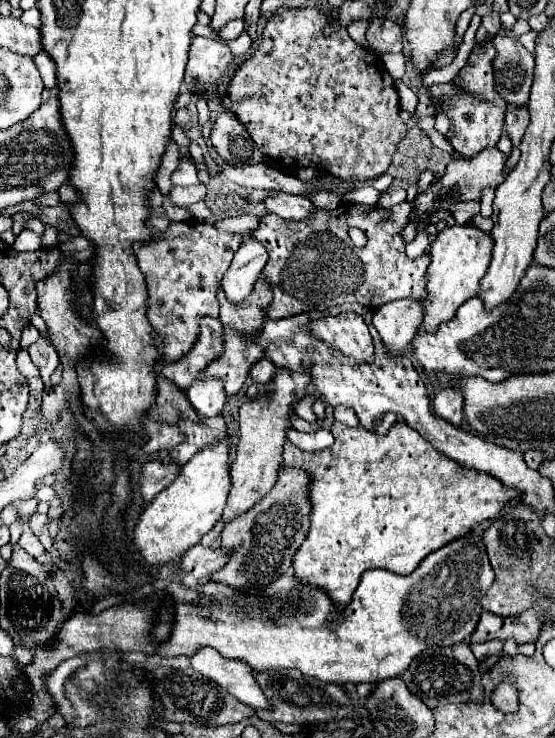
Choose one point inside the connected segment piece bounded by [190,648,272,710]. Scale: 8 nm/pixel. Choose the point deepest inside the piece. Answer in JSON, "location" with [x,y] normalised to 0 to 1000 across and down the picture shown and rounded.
{"location":[425,917]}

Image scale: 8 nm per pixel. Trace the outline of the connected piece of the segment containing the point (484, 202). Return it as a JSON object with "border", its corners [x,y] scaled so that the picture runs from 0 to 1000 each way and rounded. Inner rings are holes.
{"border":[[[874,255],[868,259],[867,285],[865,285],[865,290],[868,294],[881,295],[886,291],[886,287],[888,287],[886,274],[888,274],[890,267],[892,267],[890,256]],[[876,260],[886,260],[890,263],[876,263]]]}

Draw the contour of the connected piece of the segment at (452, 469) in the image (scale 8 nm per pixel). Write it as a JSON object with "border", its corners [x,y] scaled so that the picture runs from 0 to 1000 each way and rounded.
{"border":[[[602,572],[595,585],[602,588],[602,602],[577,612],[544,612],[526,599],[515,599],[512,629],[544,631],[562,645],[562,710],[551,734],[530,753],[530,778],[541,786],[584,797],[609,824],[631,816],[652,775],[692,770],[714,778],[739,778],[775,748],[840,724],[854,710],[890,702],[912,680],[937,675],[930,661],[908,659],[886,642],[840,634],[796,618],[732,572],[714,572],[695,591],[681,591],[652,577],[631,580],[616,572]]]}

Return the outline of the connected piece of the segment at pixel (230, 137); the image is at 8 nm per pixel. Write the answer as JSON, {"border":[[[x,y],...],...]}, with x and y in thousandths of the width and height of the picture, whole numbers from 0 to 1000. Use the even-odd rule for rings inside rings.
{"border":[[[400,152],[382,171],[378,192],[389,209],[414,225],[450,225],[476,220],[476,209],[458,198],[443,173],[414,154]]]}

